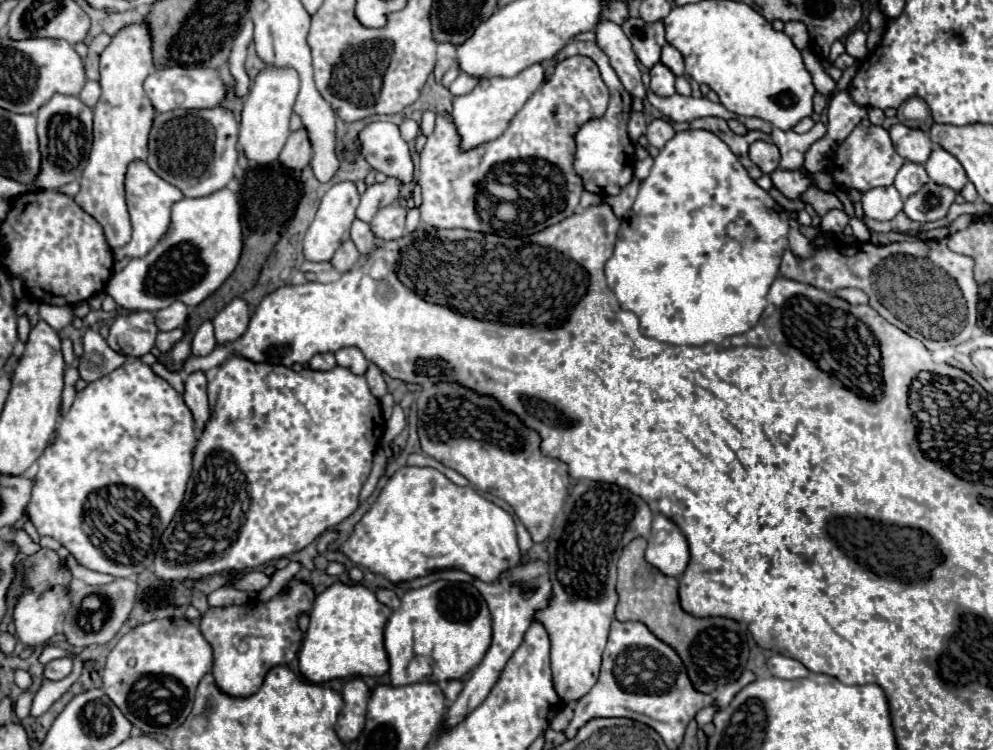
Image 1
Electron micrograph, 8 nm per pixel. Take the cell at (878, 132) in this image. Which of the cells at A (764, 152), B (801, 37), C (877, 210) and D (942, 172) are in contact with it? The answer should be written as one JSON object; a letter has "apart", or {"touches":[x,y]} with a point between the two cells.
{"A":"apart","B":"apart","C":{"touches":[876,187]},"D":"apart"}

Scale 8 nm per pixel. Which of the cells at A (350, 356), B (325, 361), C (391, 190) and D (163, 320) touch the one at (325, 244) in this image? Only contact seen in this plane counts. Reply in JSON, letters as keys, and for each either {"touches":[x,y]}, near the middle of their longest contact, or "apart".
{"A":"apart","B":"apart","C":{"touches":[357,207]},"D":"apart"}

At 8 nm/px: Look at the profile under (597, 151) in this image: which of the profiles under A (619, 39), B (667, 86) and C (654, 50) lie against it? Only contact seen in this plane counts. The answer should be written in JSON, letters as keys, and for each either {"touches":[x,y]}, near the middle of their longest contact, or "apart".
{"A":{"touches":[614,70]},"B":"apart","C":"apart"}

